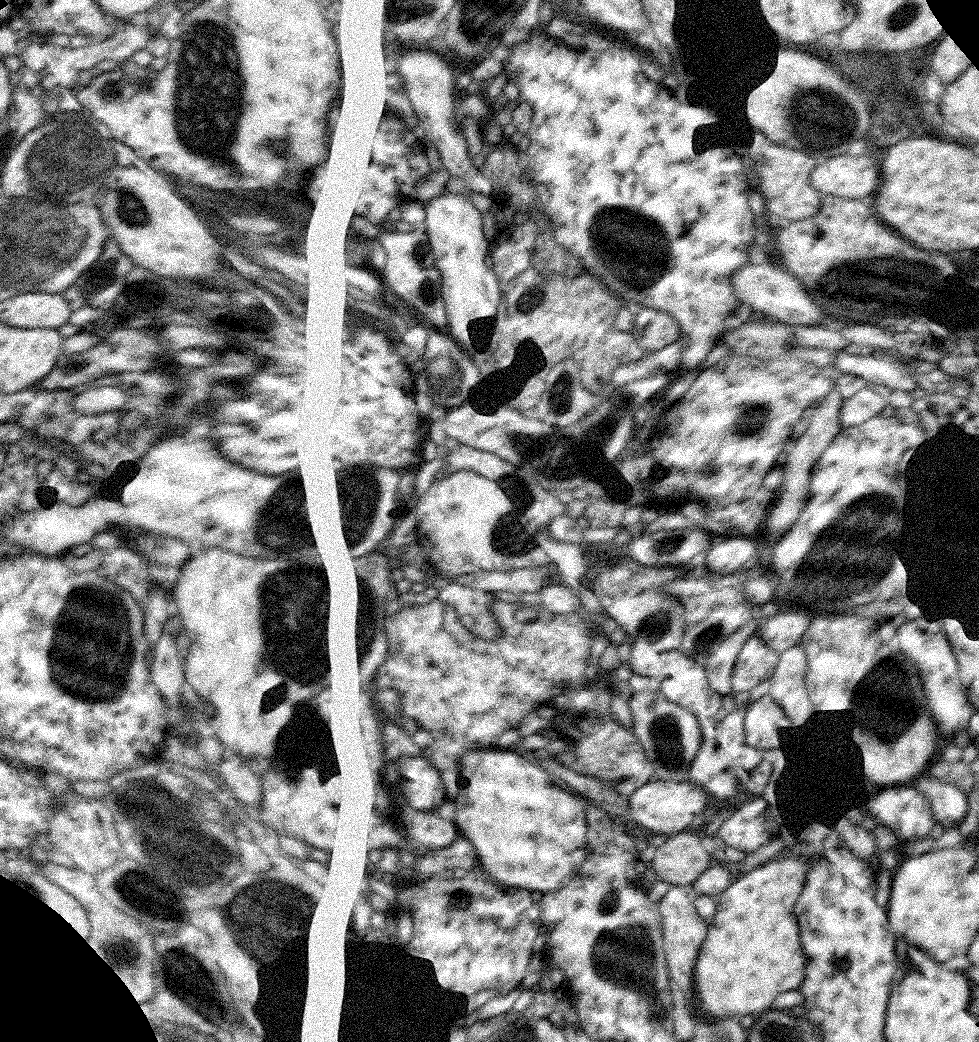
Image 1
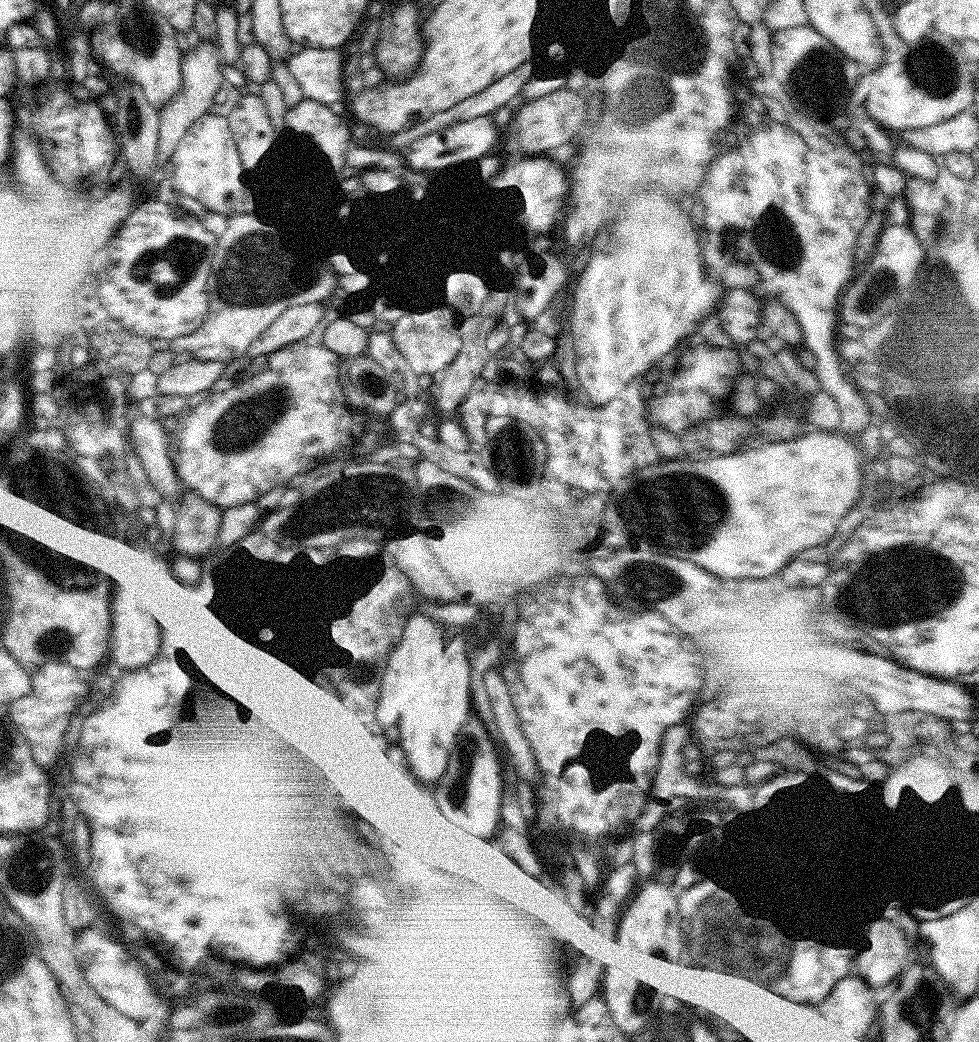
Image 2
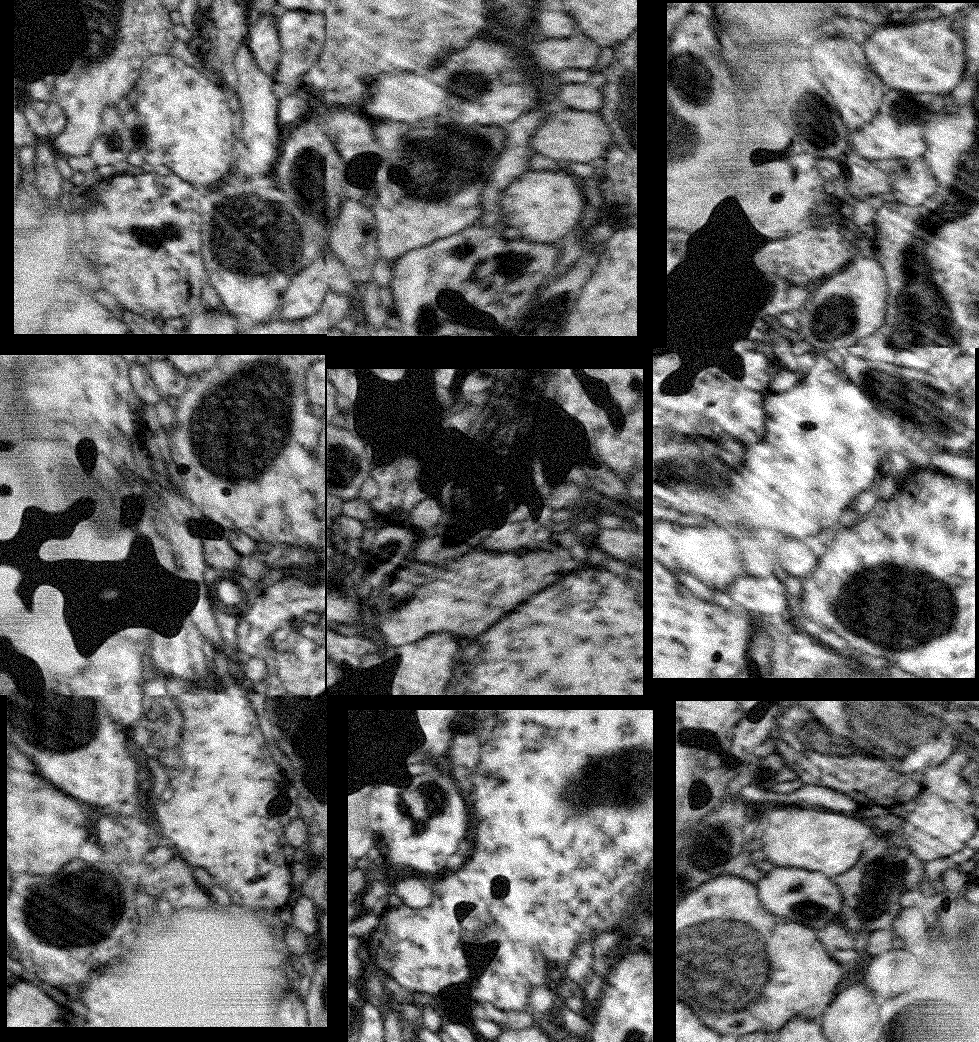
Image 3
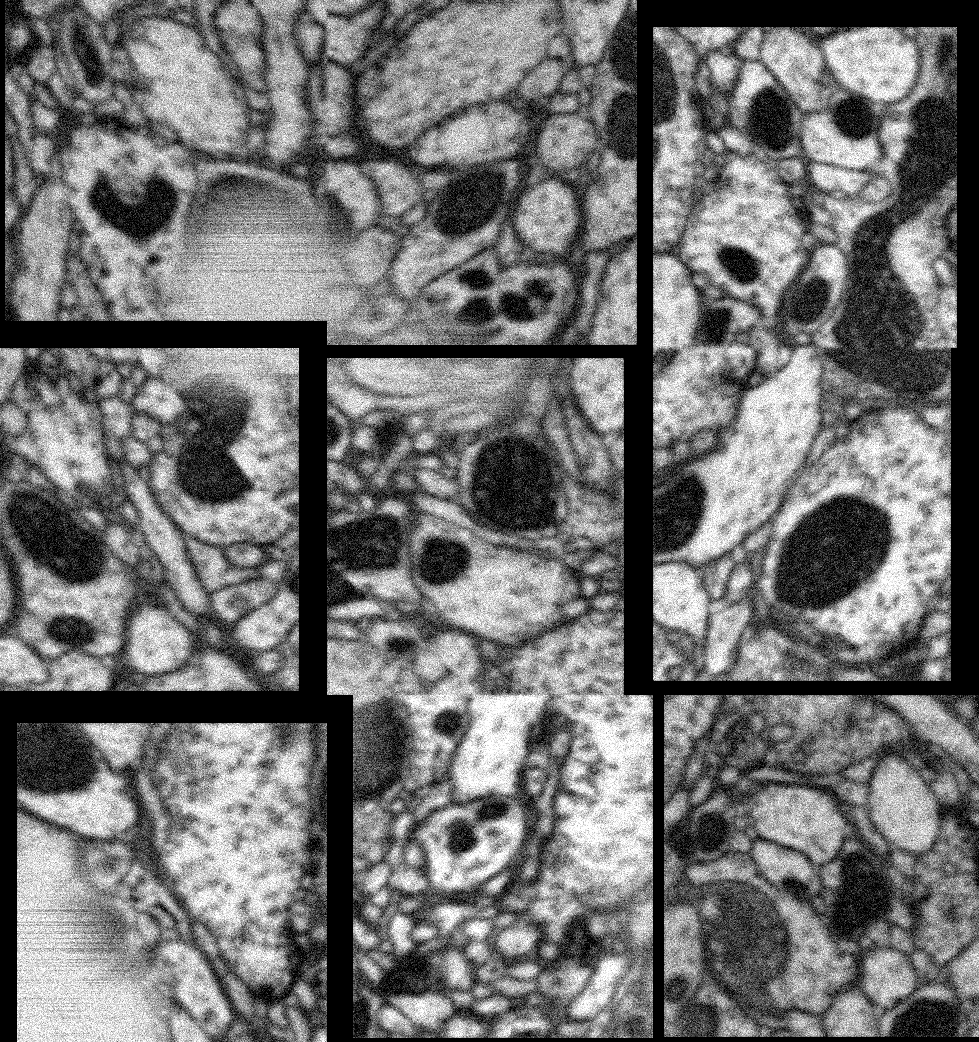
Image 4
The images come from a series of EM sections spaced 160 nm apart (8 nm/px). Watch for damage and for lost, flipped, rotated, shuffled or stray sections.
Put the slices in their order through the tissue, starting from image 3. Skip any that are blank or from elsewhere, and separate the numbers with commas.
3, 4, 2, 1

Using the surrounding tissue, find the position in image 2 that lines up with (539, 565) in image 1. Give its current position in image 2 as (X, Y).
(454, 473)

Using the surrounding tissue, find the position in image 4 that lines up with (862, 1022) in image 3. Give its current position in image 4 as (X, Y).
(860, 1009)

